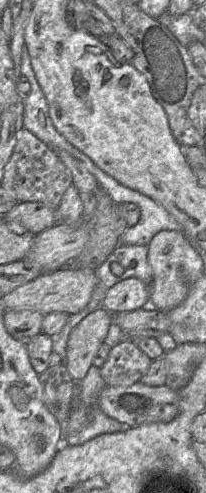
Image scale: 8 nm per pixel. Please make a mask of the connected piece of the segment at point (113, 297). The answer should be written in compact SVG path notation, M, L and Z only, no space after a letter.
M130 277L113 285L106 293L102 306L112 314L141 309L149 303L150 285Z

